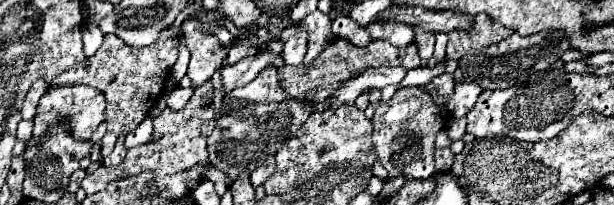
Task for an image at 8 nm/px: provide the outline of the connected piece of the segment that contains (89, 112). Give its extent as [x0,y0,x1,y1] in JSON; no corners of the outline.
[34,87,106,141]

